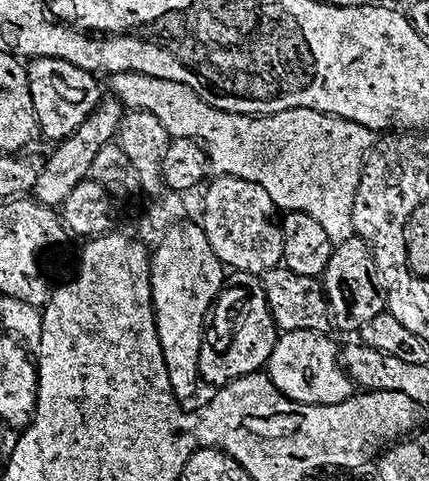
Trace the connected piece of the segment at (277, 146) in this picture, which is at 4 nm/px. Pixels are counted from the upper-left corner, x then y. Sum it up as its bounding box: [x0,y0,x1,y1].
[108,73,375,243]

